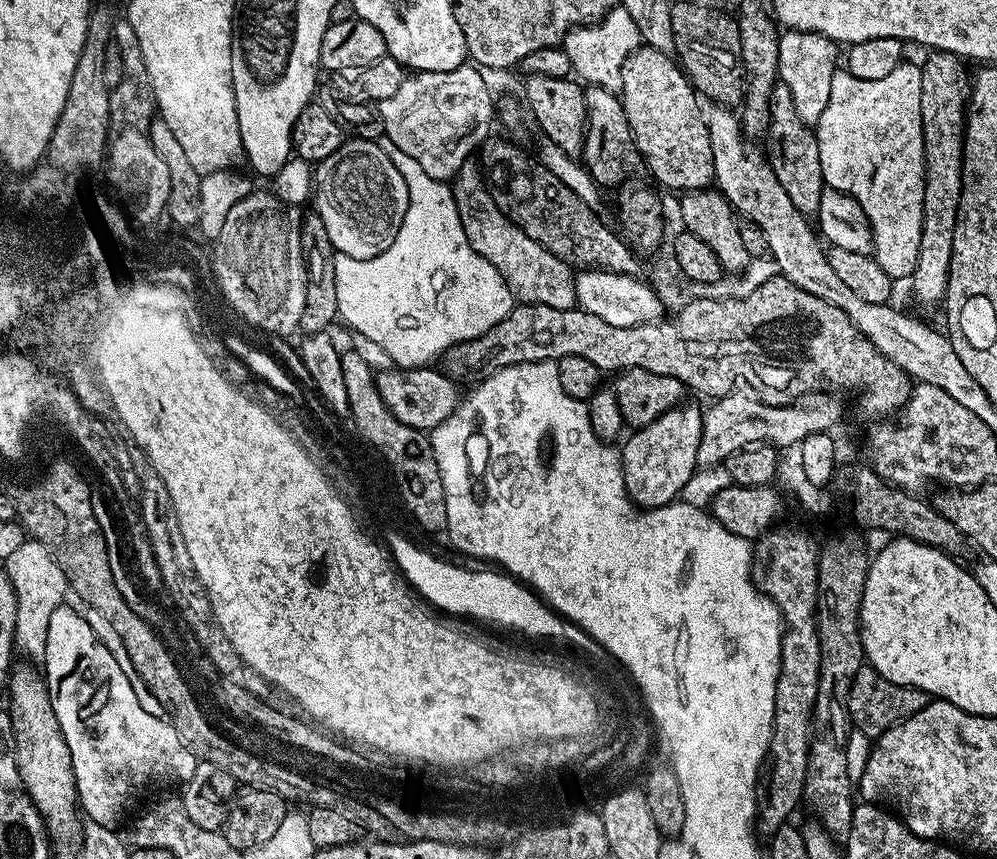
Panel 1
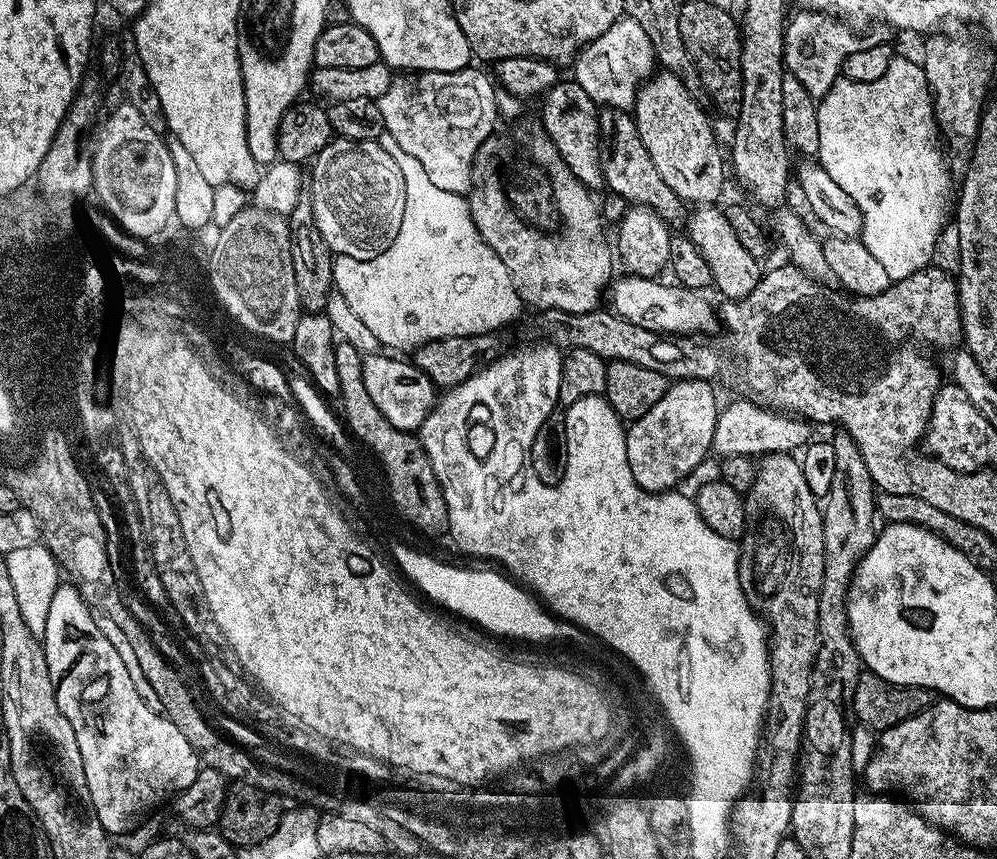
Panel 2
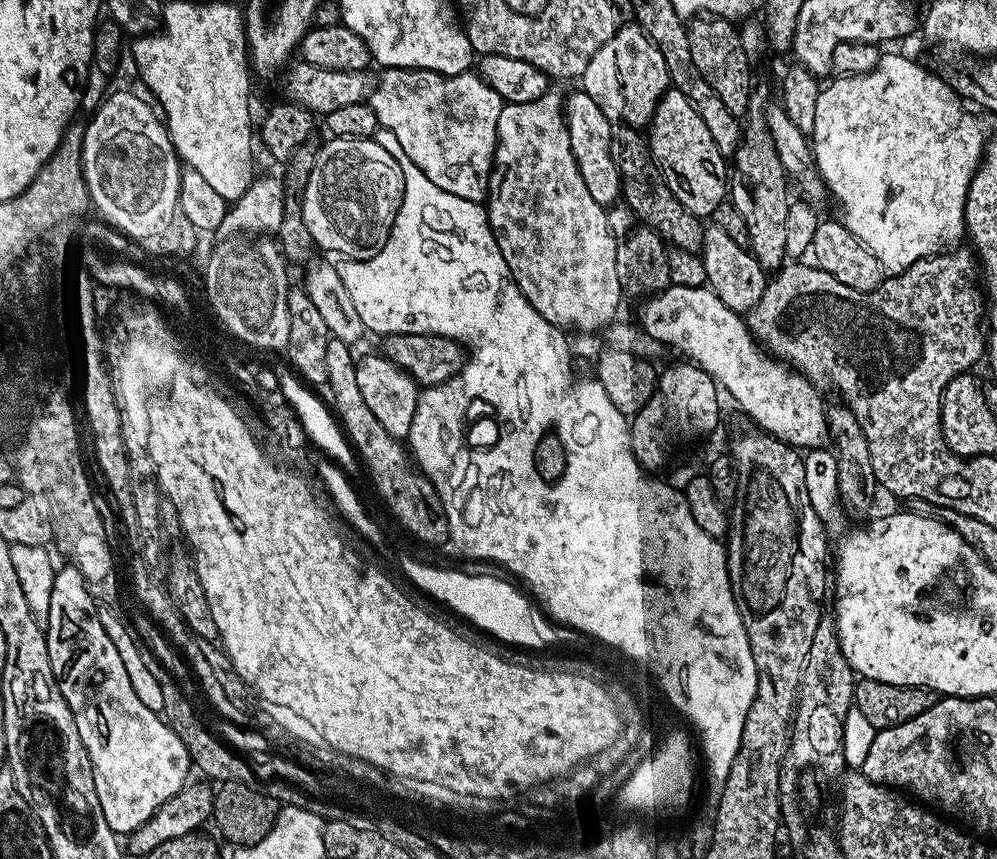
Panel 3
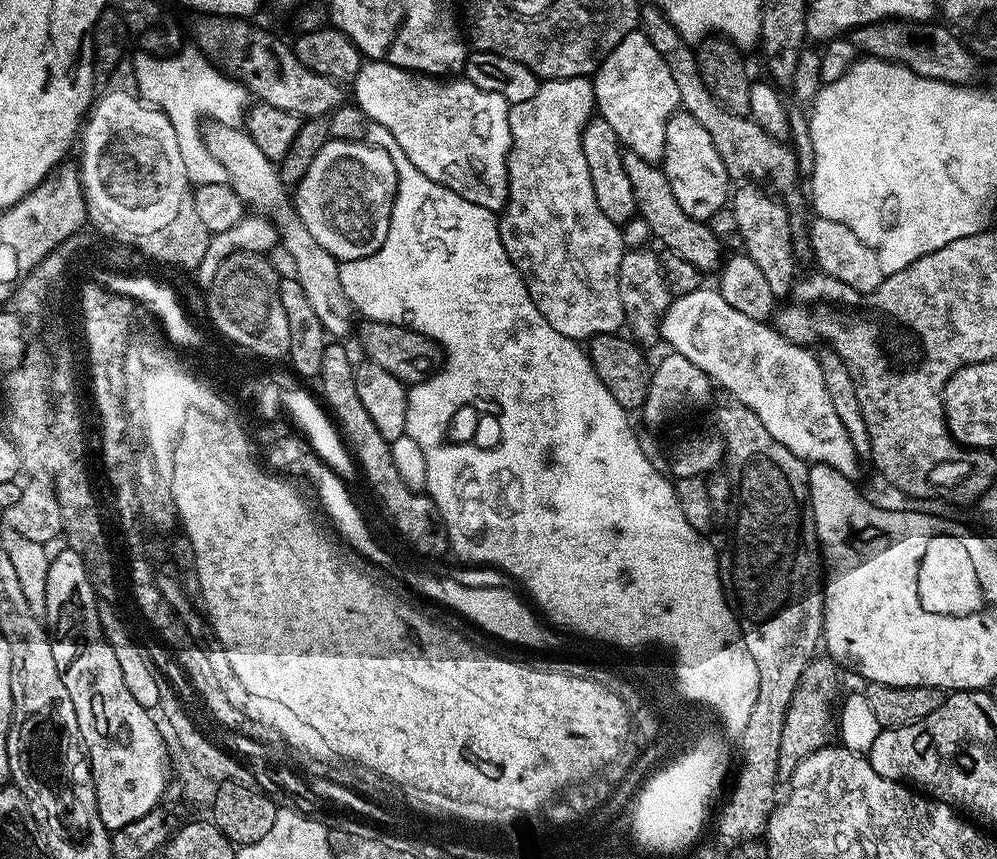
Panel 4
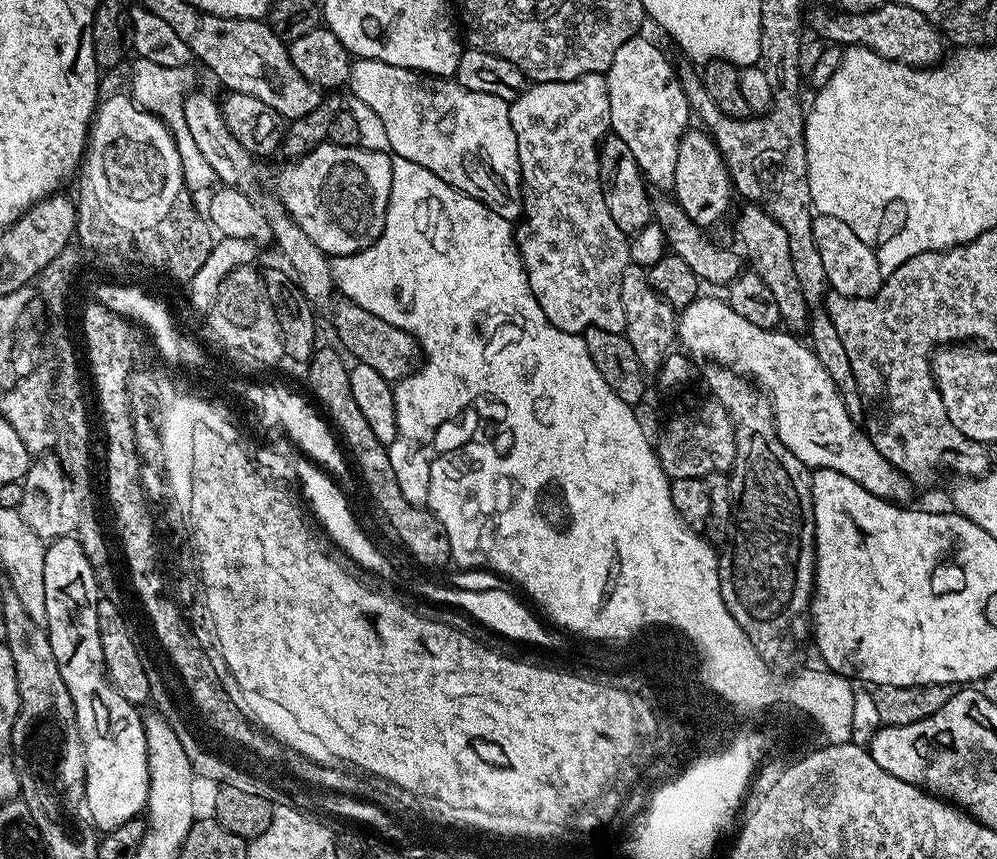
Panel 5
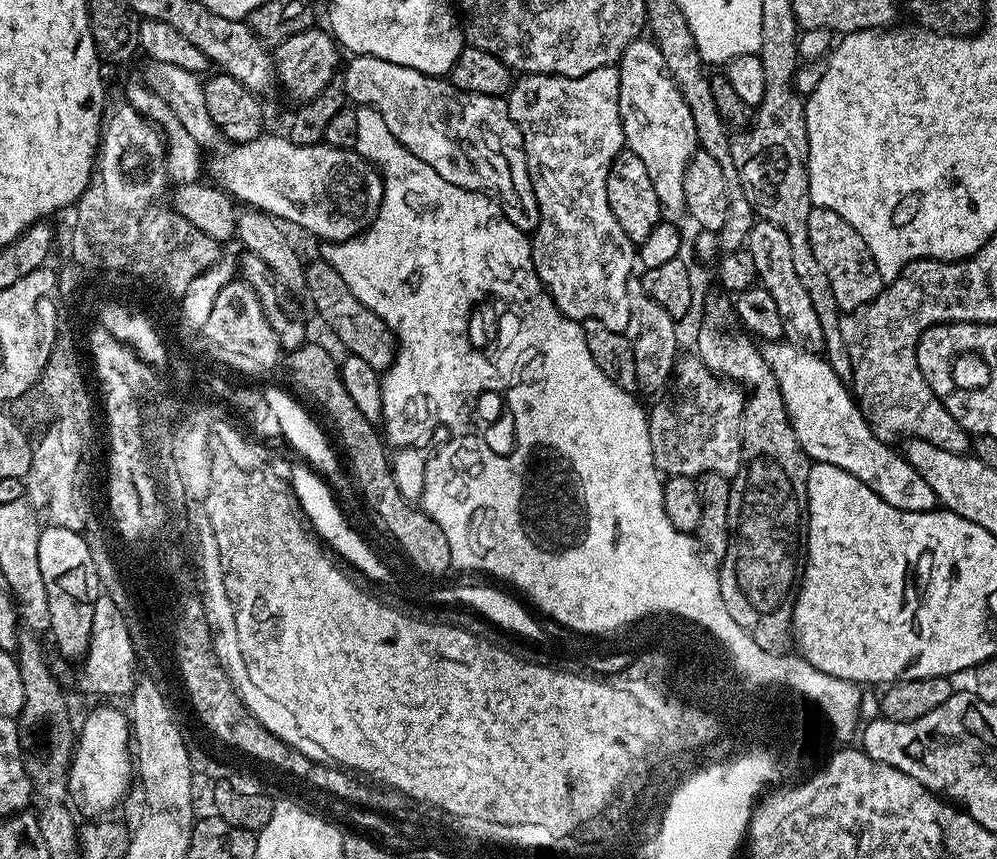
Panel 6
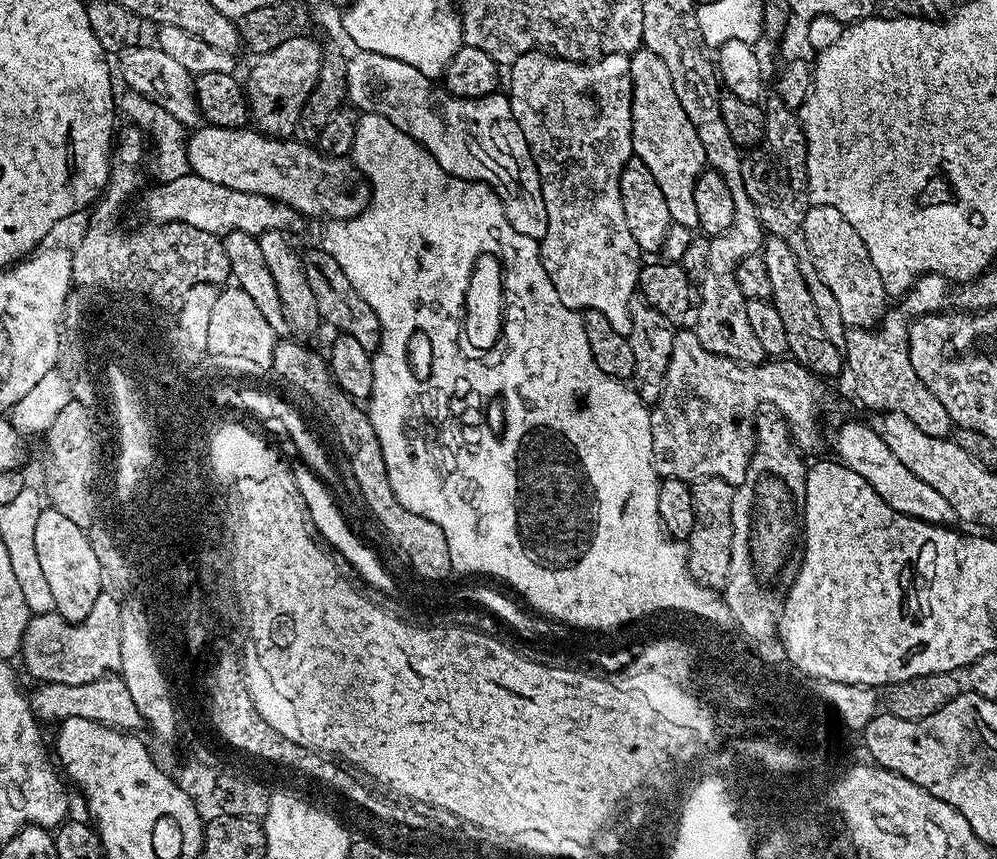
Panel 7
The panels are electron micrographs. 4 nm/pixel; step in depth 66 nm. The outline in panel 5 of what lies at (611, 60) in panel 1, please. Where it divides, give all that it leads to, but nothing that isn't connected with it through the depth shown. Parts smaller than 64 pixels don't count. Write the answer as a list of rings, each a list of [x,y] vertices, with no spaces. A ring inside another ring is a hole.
[[[637,34],[622,42],[618,54],[614,54],[614,62],[610,62],[606,79],[611,131],[630,146],[630,154],[634,154],[645,180],[653,189],[671,189],[678,146],[690,128],[688,99],[680,85],[677,69],[674,64],[672,68],[667,54],[654,41]]]

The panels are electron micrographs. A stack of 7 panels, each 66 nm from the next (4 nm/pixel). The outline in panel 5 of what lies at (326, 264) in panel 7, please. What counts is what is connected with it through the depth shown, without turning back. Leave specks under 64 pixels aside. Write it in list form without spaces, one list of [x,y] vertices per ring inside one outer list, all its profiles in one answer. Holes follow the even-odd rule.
[[[337,299],[331,305],[332,320],[336,330],[337,343],[354,356],[361,364],[378,370],[389,382],[395,382],[409,376],[418,364],[418,345],[416,337],[402,330],[400,325],[386,322],[378,318],[378,314],[370,314],[370,310],[362,310],[353,300]],[[417,356],[417,360],[416,360]]]

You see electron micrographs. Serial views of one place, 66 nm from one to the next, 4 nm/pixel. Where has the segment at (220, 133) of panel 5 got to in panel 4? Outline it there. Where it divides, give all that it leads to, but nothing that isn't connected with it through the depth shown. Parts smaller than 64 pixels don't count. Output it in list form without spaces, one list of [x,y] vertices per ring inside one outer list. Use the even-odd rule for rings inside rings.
[[[213,123],[211,127],[206,132],[208,149],[212,151],[214,158],[218,158],[218,162],[222,162],[222,166],[226,166],[228,183],[236,191],[238,198],[242,198],[244,205],[272,221],[279,243],[282,248],[284,244],[292,259],[291,271],[321,320],[325,333],[338,340],[345,339],[344,336],[349,332],[351,335],[354,328],[354,309],[350,298],[346,298],[346,290],[342,290],[340,264],[336,257],[322,250],[322,246],[318,246],[318,238],[314,238],[310,230],[306,230],[302,218],[296,212],[293,197],[282,182],[277,161],[266,158],[266,154],[258,150],[254,138],[250,138],[247,131],[230,124]]]

